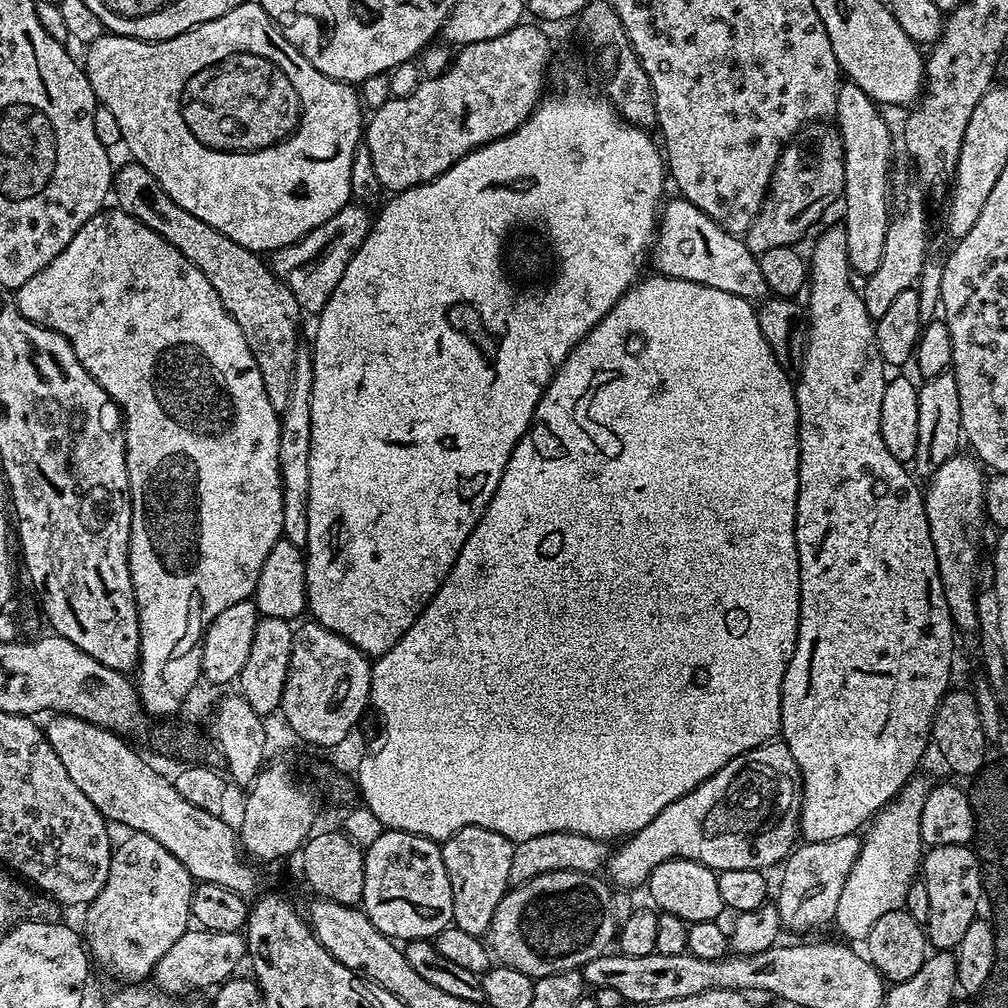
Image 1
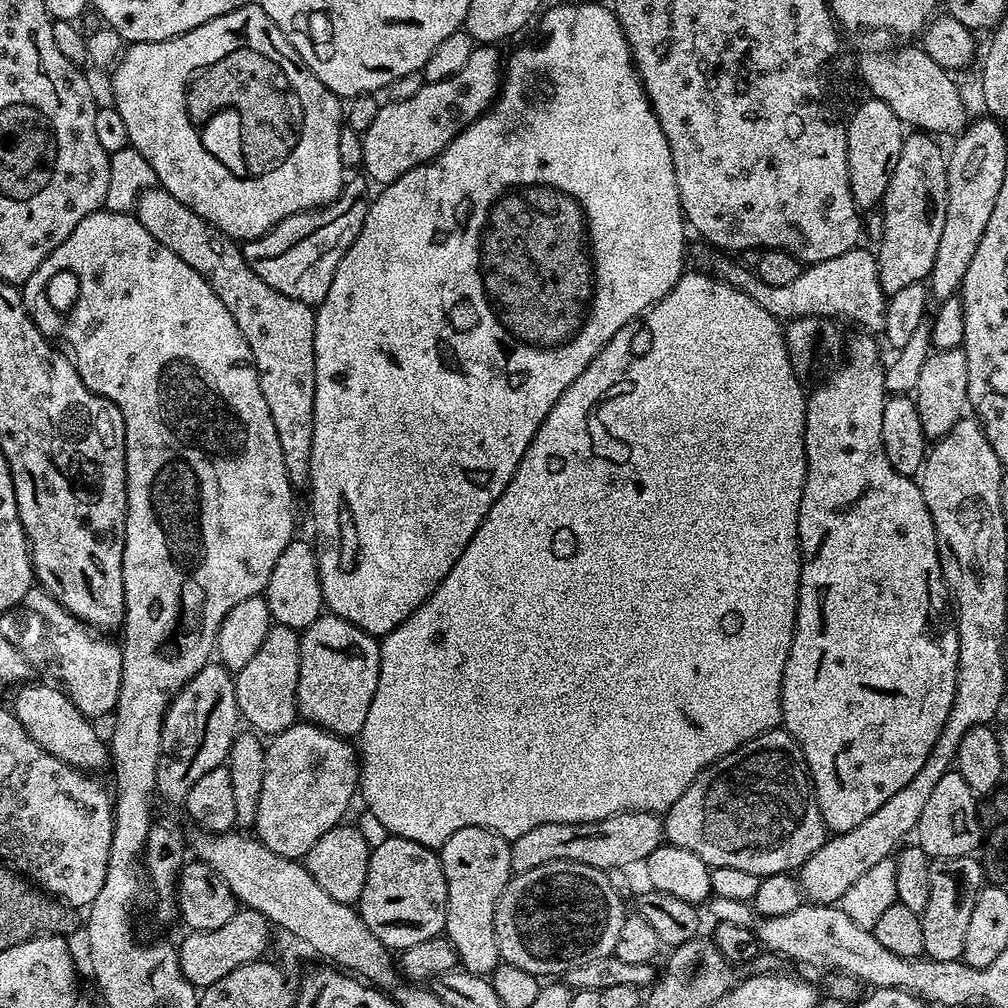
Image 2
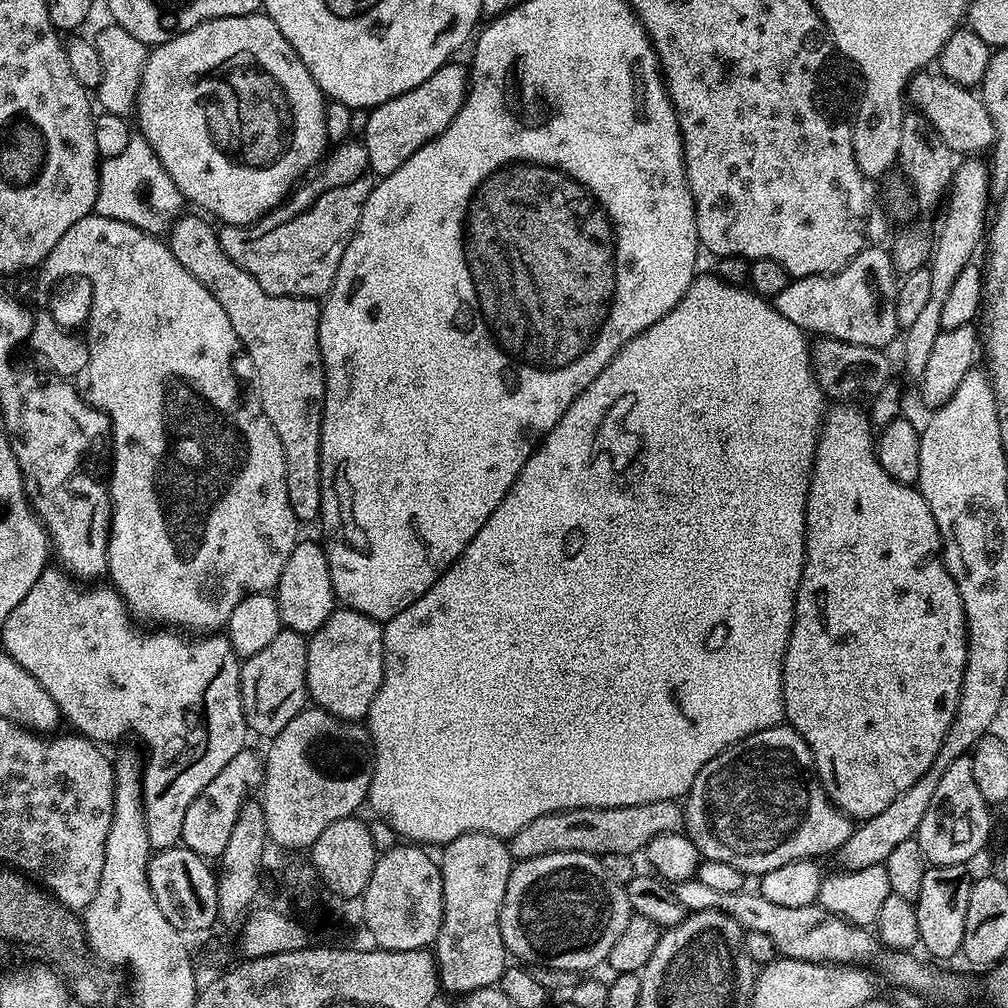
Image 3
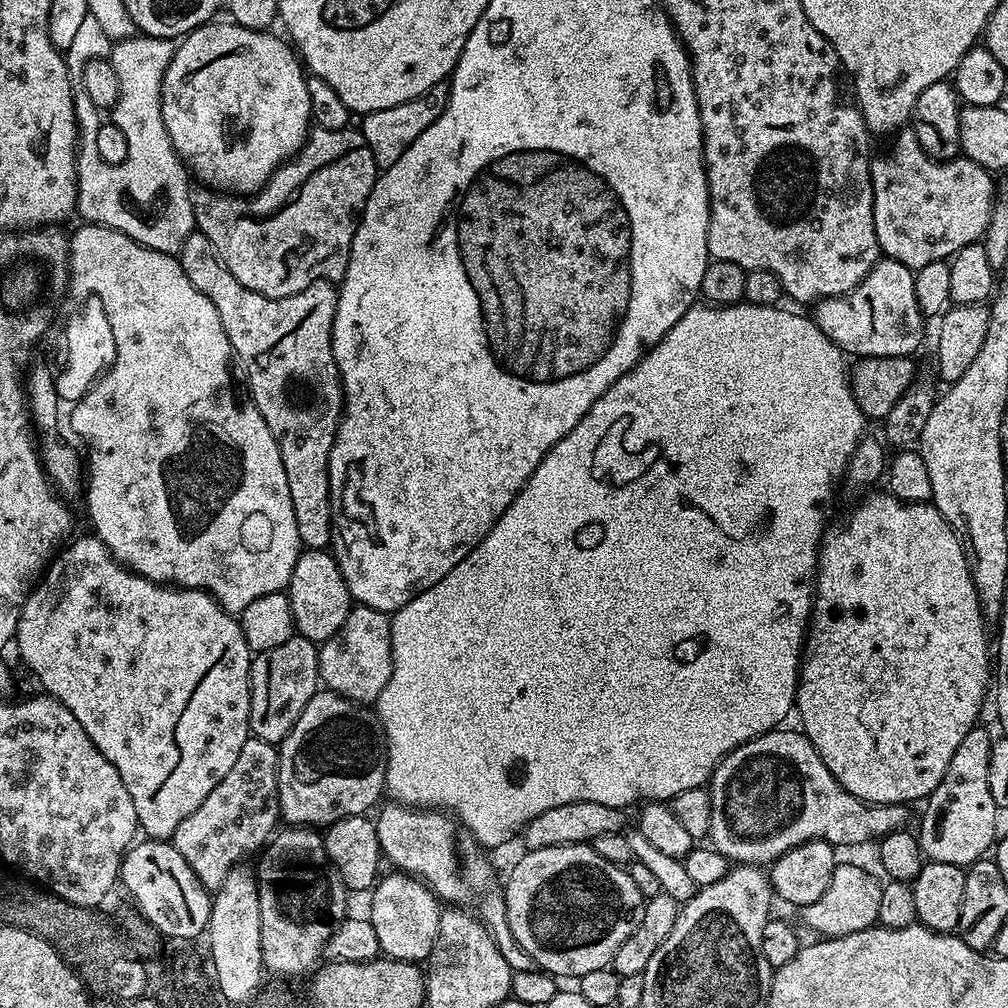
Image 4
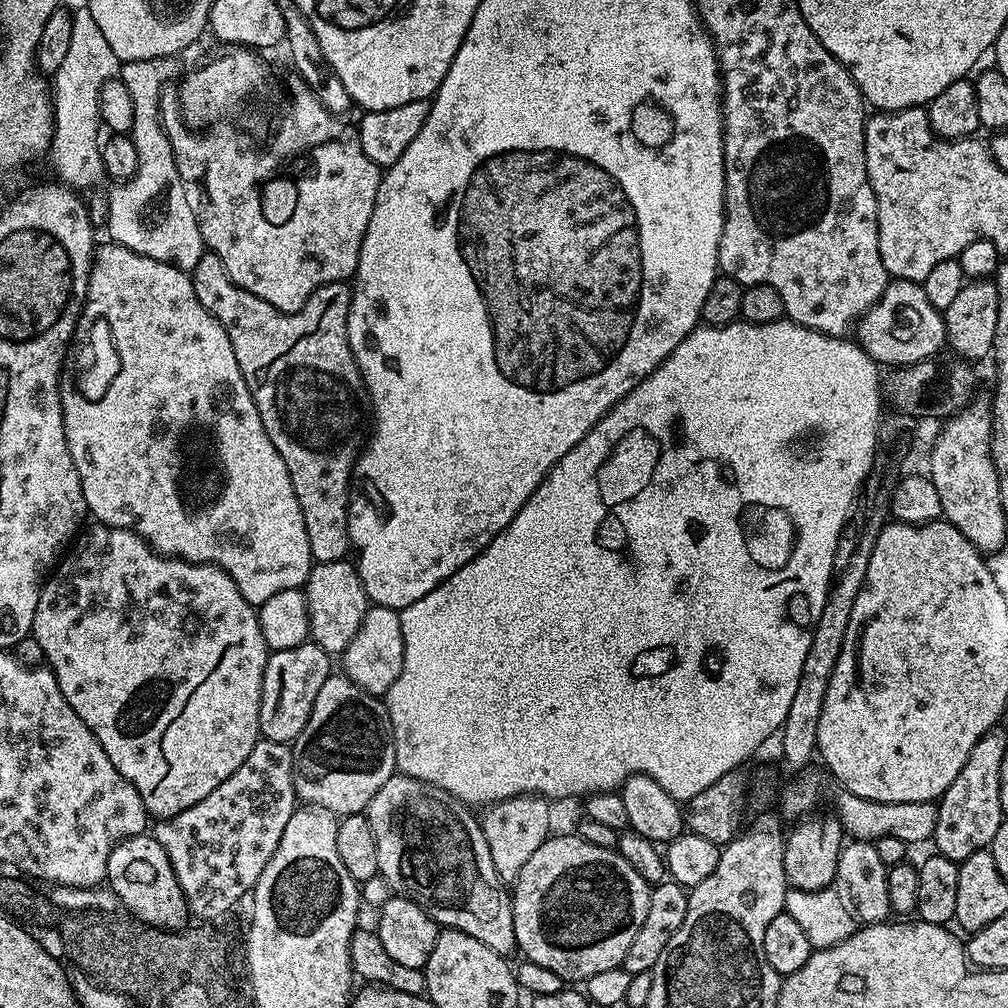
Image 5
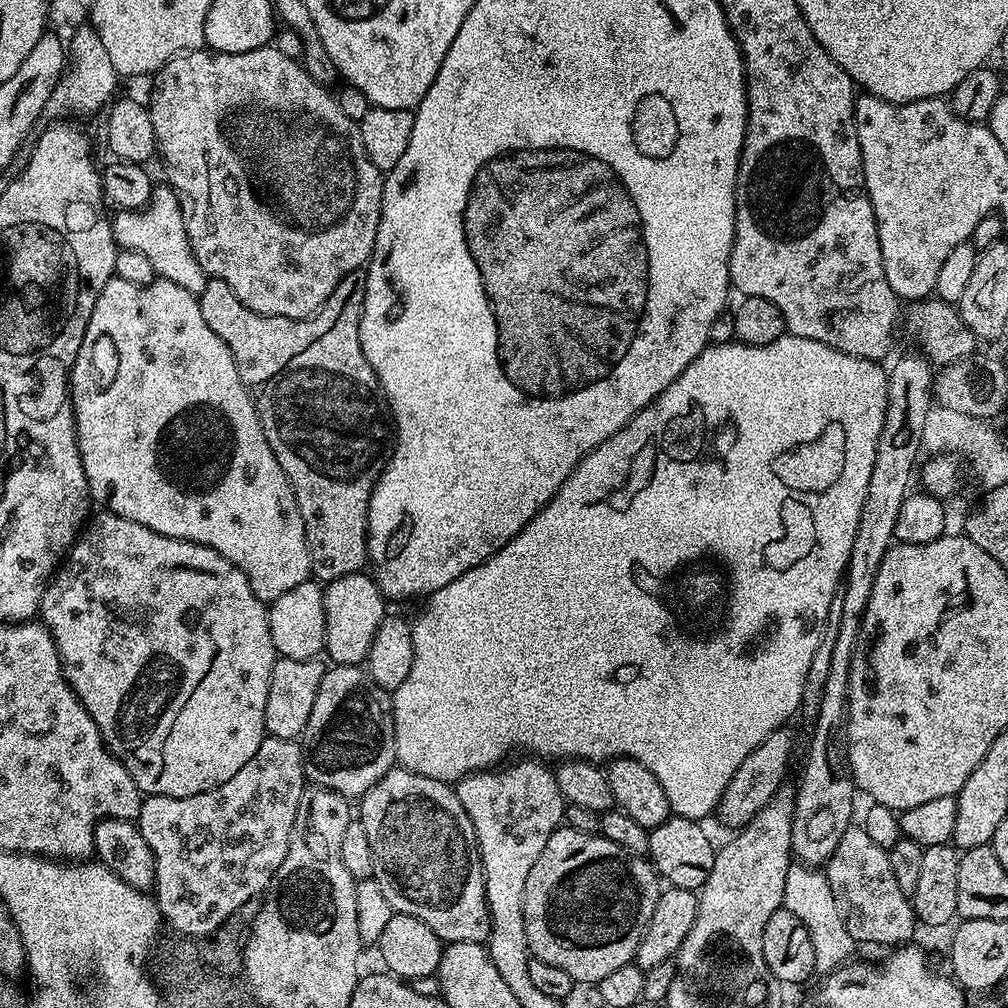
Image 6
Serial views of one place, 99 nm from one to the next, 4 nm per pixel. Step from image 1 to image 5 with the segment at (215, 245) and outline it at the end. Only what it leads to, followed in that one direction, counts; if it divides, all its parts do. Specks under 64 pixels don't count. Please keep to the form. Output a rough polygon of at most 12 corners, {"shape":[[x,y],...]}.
{"shape":[[205,250],[190,275],[226,330],[294,486],[313,561],[345,559],[370,404],[351,287],[298,311]]}

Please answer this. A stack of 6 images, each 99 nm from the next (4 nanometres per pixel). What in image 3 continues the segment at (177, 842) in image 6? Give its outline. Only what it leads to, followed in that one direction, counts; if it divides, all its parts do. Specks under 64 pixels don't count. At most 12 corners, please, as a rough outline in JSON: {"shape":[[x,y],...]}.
{"shape":[[256,752],[234,754],[190,802],[183,847],[218,858],[251,788]]}

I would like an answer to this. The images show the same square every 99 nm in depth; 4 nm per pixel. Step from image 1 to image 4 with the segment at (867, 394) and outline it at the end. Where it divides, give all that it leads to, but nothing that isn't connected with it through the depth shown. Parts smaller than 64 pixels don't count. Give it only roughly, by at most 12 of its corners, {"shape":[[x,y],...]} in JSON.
{"shape":[[868,496],[818,549],[799,727],[911,805],[994,656],[935,504]]}

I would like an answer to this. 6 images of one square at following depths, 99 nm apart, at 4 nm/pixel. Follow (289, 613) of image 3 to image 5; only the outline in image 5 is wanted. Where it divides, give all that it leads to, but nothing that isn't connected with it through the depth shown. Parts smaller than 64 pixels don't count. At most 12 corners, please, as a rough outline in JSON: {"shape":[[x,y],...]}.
{"shape":[[313,563],[311,643],[339,657],[370,607],[355,563]]}

